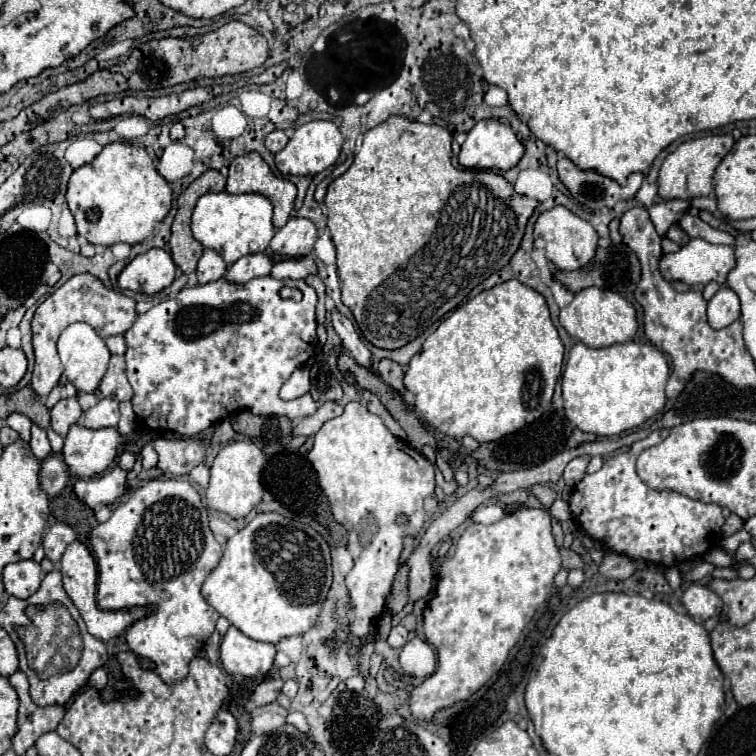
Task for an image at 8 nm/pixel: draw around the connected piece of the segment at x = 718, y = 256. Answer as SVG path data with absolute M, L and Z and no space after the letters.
M692 239L690 243L682 245L676 253L664 253L660 259L660 275L672 283L672 281L682 281L686 285L708 285L710 281L716 281L718 285L726 283L728 273L734 269L736 257L734 257L734 247L732 245L712 245L704 239Z

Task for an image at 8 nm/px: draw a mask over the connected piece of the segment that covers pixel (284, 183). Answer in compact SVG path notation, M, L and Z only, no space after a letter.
M246 153L230 163L230 175L226 191L238 193L260 193L274 205L274 227L280 229L290 219L296 199L296 187L284 177L272 173L268 163L258 153Z

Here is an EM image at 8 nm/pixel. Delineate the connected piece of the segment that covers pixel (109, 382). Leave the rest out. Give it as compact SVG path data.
M112 355L108 371L104 379L100 381L100 393L102 397L110 397L116 401L132 401L134 391L126 379L126 363L122 355Z

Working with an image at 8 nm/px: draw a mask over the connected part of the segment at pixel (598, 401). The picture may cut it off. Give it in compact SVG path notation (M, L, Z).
M576 343L562 377L562 397L568 421L584 433L612 437L632 427L640 427L666 403L666 381L670 367L666 355L650 343L618 343L604 349L592 349Z

